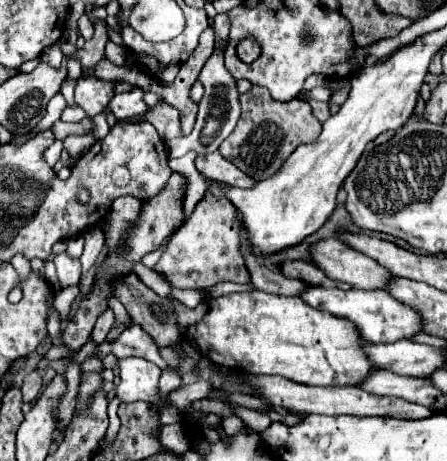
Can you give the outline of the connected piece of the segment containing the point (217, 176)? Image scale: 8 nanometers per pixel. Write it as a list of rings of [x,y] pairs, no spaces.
[[[219,151],[209,153],[209,155],[197,155],[195,159],[195,167],[205,175],[211,177],[215,181],[223,181],[229,183],[233,187],[253,187],[255,181],[251,177],[247,177],[241,169],[237,169],[231,161],[227,161],[225,157],[219,155]]]

